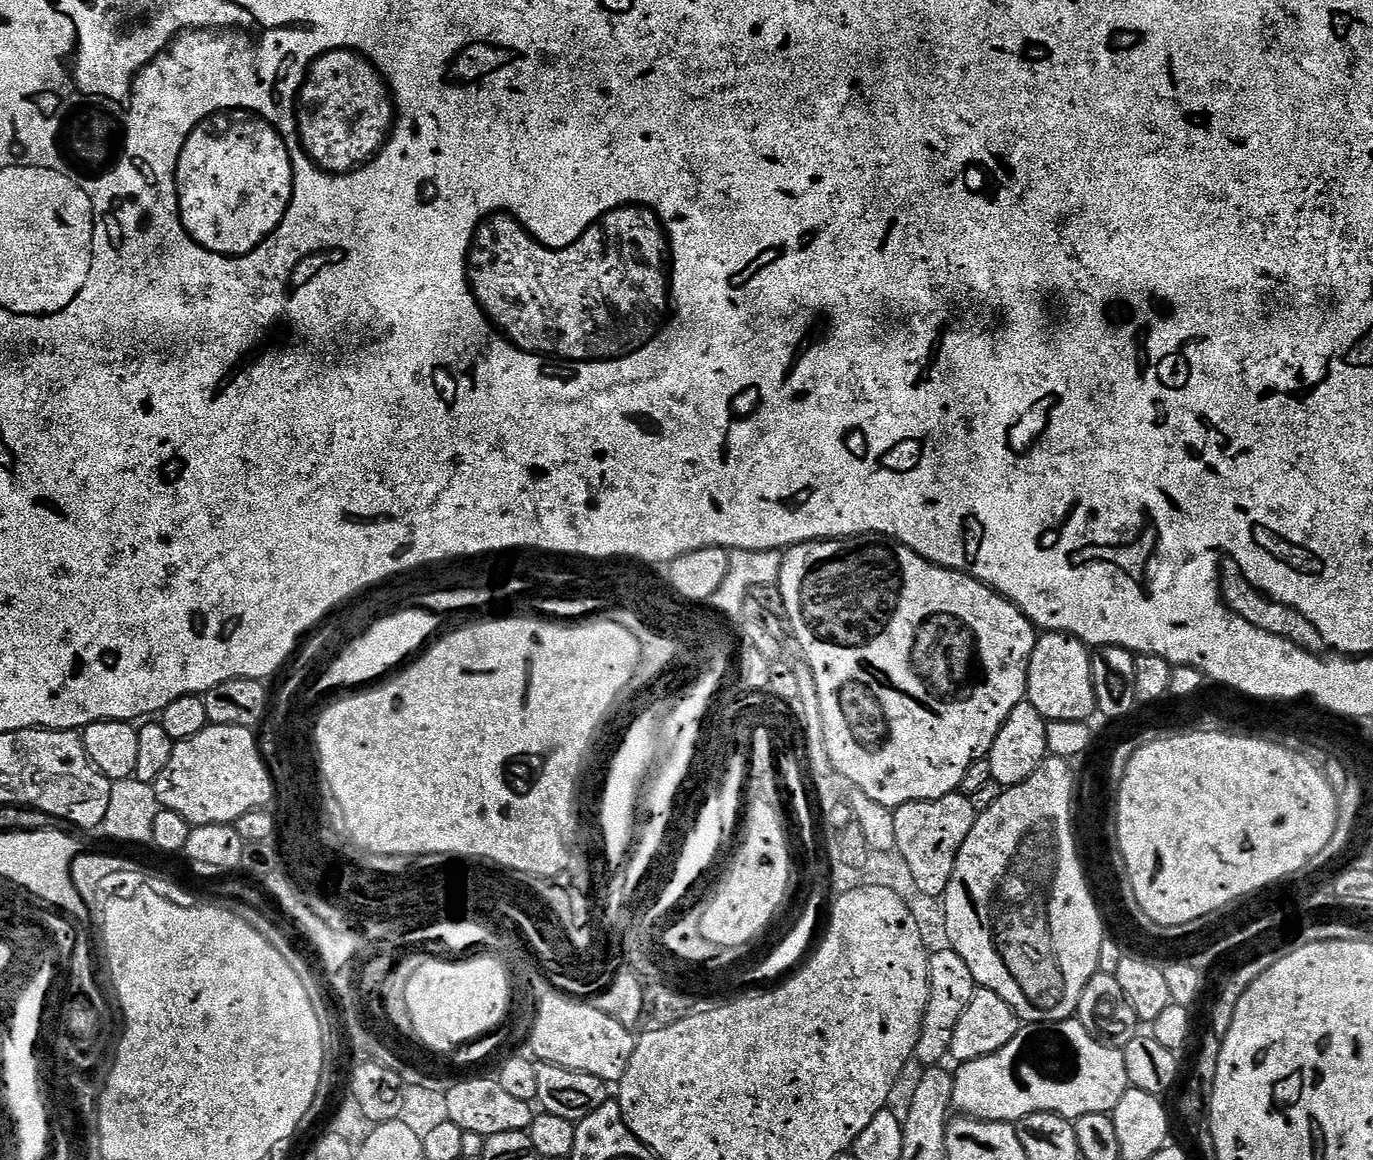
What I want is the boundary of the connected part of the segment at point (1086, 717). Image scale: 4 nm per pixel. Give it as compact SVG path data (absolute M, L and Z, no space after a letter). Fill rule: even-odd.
M1046 632L1037 639L1028 667L1027 703L1044 715L1045 720L1091 721L1097 715L1092 652L1077 636Z

